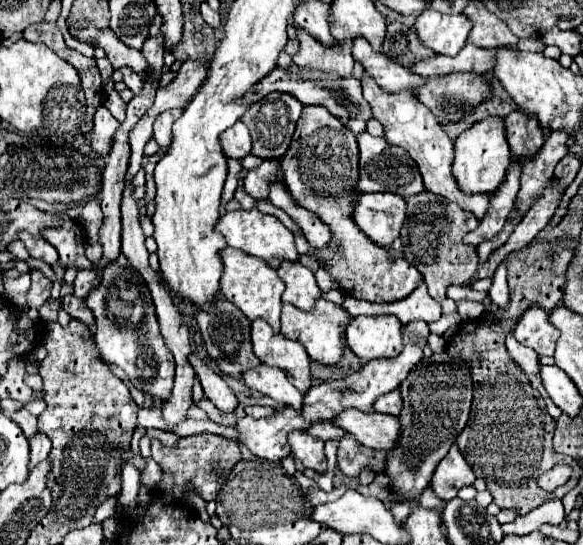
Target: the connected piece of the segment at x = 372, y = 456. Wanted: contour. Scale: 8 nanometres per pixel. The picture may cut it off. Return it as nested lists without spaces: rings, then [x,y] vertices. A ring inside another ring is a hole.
[[[346,435],[340,439],[338,447],[338,465],[348,477],[358,477],[362,469],[372,469],[376,473],[382,473],[386,465],[386,453],[384,451],[372,451],[362,445],[352,435]]]

